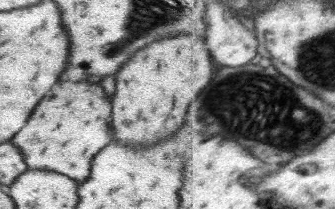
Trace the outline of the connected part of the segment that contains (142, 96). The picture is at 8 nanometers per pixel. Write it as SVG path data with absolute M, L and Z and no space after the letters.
M188 35L164 37L138 49L138 53L134 53L134 57L130 57L116 73L110 121L114 127L114 139L124 145L140 145L154 143L174 133L184 121L190 99L196 99L198 107L202 89L206 89L214 79L212 59L204 39Z

